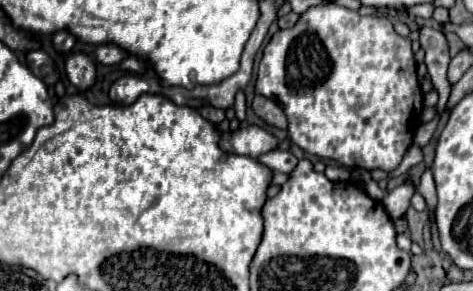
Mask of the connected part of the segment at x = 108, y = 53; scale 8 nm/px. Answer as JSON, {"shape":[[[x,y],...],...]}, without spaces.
{"shape":[[[108,44],[108,46],[98,46],[96,52],[94,52],[94,56],[96,56],[96,60],[98,60],[100,64],[110,66],[110,64],[118,64],[122,58],[126,58],[126,52],[120,50],[118,46]]]}

